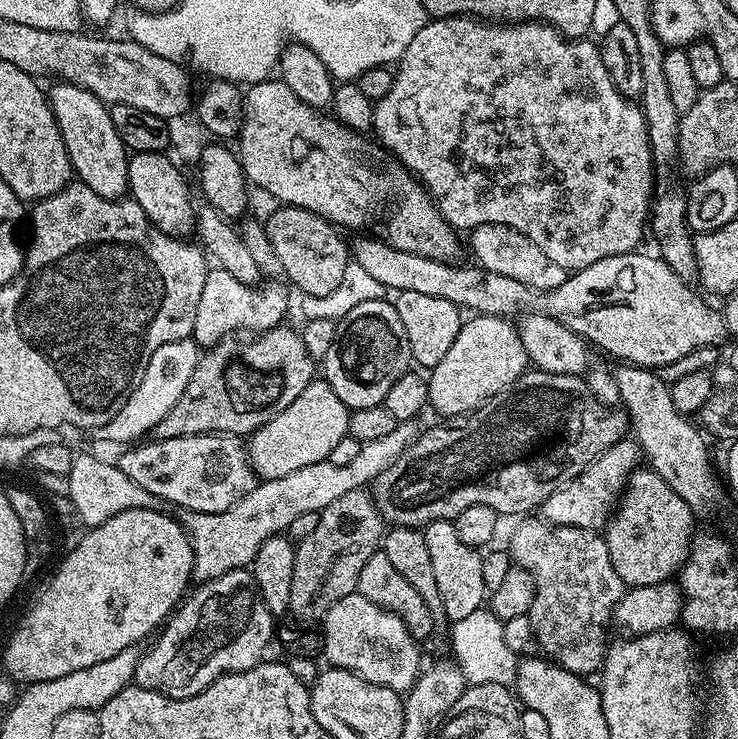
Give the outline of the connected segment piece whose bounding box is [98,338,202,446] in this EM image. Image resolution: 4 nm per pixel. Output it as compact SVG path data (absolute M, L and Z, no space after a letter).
M191 338L158 346L158 350L154 350L154 358L150 358L150 366L146 366L146 374L142 374L142 382L138 382L129 392L126 406L122 406L122 410L118 410L108 424L98 429L99 435L104 435L112 444L128 446L143 441L151 428L152 431L159 429L162 418L166 418L166 414L174 410L178 398L182 398L201 355L200 345Z

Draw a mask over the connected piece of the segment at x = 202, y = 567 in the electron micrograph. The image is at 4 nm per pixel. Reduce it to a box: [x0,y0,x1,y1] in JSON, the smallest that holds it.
[178,422,418,581]

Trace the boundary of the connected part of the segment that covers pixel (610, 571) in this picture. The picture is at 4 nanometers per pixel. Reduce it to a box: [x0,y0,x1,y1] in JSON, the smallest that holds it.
[506,518,626,677]

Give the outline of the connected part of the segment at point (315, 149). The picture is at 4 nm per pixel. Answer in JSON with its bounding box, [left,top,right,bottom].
[238,78,460,262]

